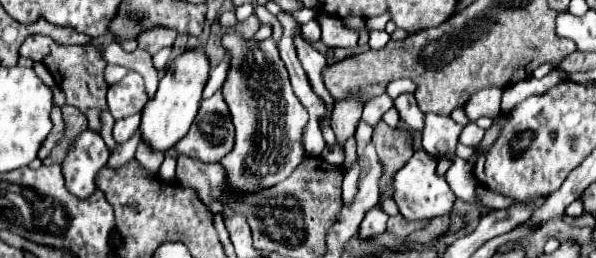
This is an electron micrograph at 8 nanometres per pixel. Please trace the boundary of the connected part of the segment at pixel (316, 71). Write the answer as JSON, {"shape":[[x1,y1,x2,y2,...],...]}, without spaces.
{"shape":[[299,35,295,37,293,43,295,43,295,49,297,49,297,57,299,57,303,69,307,71,307,77,309,77,315,93,317,93,321,99,325,99,327,109,329,109,329,113,331,113,331,109,333,109,333,99,331,99,331,95,327,95,327,89,323,87,323,81,321,81,321,71,323,71,323,67,327,65,327,59,325,59,317,49,313,49,307,41,303,41,303,37,299,37]]}

